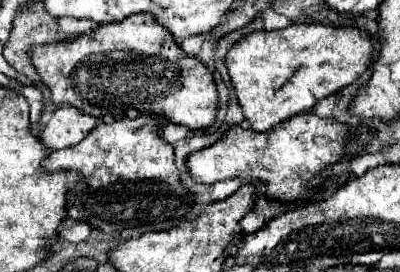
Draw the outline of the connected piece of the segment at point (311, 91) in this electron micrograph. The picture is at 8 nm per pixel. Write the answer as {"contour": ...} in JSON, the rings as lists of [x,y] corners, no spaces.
{"contour":[[[292,24],[272,32],[252,32],[226,54],[226,70],[252,130],[264,132],[286,118],[308,112],[318,100],[352,84],[372,58],[372,42],[356,28]]]}

